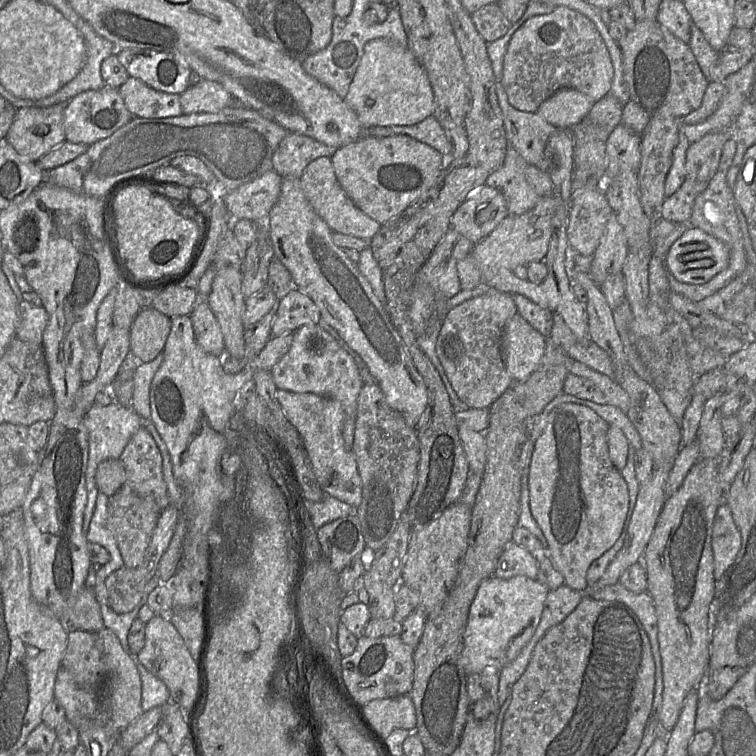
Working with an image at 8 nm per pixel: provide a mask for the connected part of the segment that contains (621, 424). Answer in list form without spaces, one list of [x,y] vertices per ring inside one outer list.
[[[562,392],[546,406],[544,411],[550,412],[554,407],[561,403],[578,404],[591,409],[609,425],[617,426],[623,432],[629,445],[631,445],[634,451],[642,447],[639,433],[631,423],[627,413],[623,412],[618,407],[608,404],[597,404],[588,400],[578,399]]]

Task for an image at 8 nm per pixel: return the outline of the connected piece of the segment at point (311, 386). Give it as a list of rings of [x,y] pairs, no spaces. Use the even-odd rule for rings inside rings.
[[[318,324],[296,330],[289,351],[271,370],[278,389],[294,393],[313,393],[338,401],[345,414],[342,435],[348,449],[353,449],[357,403],[364,386],[358,367],[351,355]]]

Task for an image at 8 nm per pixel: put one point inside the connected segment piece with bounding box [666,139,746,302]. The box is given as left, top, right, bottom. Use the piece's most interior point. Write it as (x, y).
(714, 210)

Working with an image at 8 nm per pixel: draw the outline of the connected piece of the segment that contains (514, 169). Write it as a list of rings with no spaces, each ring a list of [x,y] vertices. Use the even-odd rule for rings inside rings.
[[[508,143],[503,164],[488,176],[485,184],[502,192],[507,201],[509,214],[515,215],[530,211],[543,197],[554,191],[548,172],[529,164]]]

